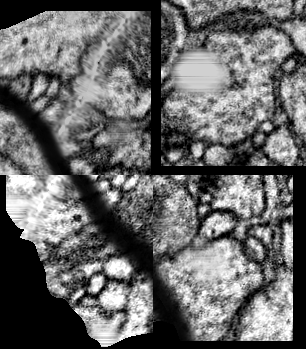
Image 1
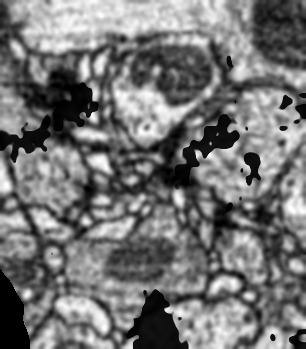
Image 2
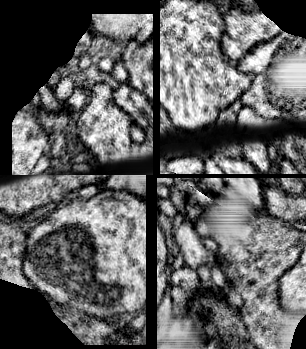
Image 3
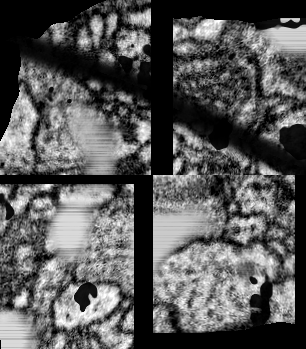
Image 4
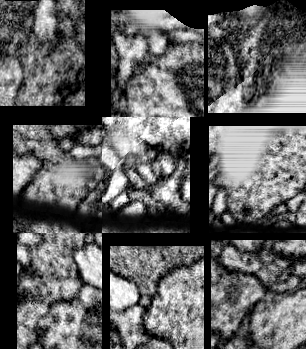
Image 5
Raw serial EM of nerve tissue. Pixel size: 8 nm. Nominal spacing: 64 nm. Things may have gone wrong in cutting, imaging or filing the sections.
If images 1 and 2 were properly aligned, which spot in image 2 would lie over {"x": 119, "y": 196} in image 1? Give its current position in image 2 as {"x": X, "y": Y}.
{"x": 129, "y": 227}

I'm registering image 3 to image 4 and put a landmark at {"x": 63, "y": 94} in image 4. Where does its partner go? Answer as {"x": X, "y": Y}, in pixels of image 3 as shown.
{"x": 246, "y": 279}

